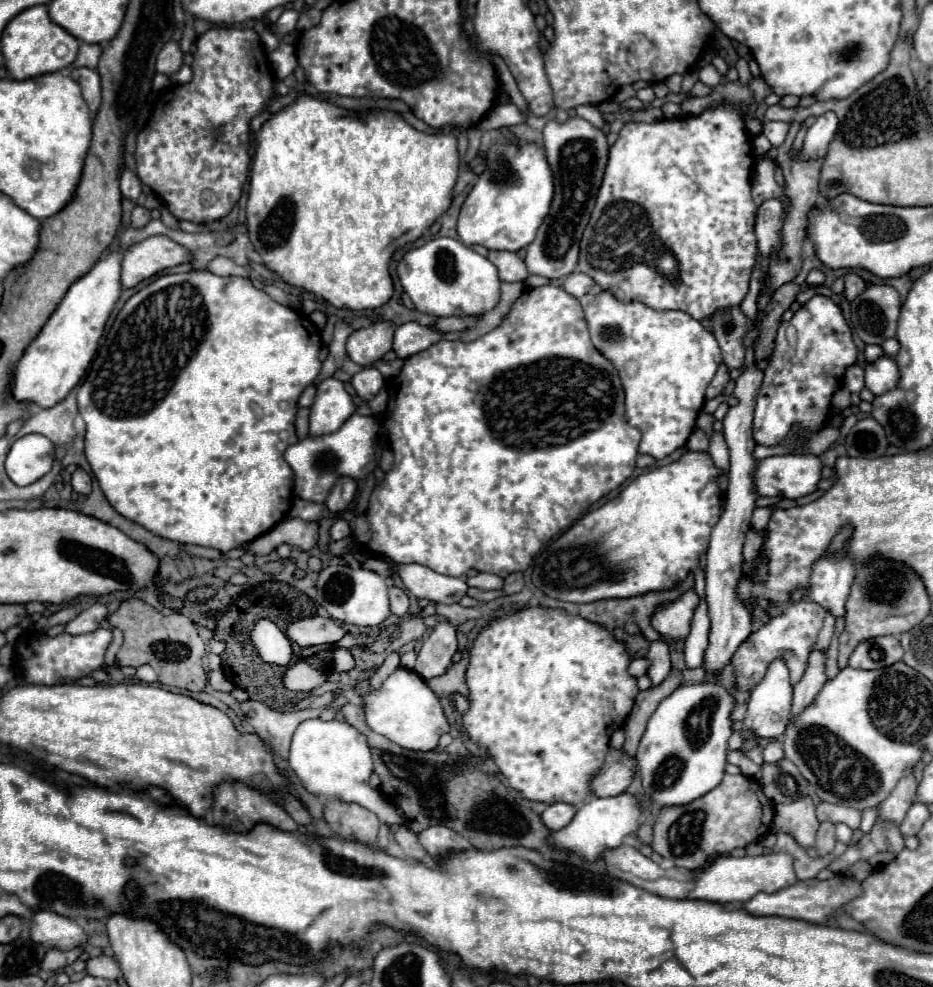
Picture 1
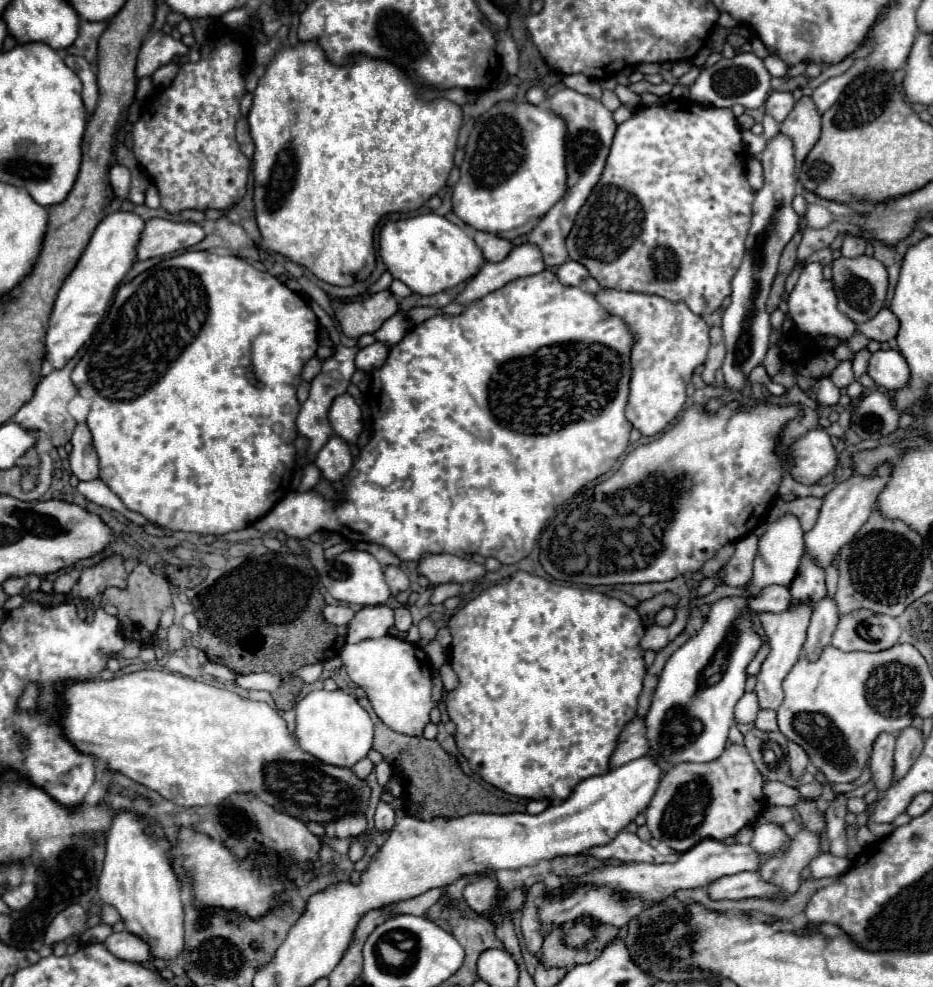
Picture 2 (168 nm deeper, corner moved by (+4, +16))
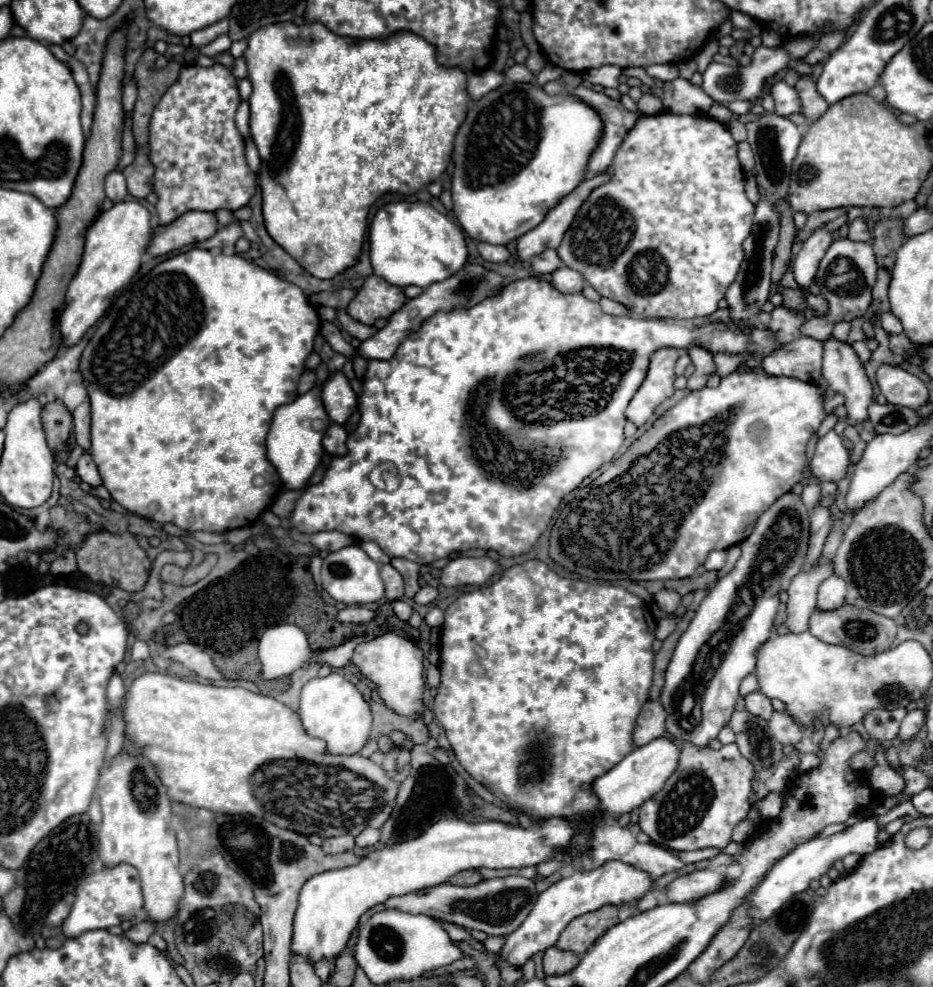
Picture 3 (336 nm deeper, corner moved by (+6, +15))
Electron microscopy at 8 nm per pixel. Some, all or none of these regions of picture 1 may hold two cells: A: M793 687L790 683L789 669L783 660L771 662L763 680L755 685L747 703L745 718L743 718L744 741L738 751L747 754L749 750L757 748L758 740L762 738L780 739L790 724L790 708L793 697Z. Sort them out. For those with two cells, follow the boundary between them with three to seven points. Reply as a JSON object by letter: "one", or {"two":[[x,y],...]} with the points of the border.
{"A":"one"}

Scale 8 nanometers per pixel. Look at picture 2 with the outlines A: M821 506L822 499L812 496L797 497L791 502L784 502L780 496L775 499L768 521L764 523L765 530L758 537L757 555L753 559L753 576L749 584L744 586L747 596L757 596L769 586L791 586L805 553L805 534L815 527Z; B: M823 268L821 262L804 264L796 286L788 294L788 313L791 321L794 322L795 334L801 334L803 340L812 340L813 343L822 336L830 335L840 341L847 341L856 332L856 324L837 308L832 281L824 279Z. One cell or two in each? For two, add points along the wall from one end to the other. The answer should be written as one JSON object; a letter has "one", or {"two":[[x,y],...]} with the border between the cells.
{"A":{"two":[[768,521],[789,512],[799,520],[805,533]]},"B":"one"}

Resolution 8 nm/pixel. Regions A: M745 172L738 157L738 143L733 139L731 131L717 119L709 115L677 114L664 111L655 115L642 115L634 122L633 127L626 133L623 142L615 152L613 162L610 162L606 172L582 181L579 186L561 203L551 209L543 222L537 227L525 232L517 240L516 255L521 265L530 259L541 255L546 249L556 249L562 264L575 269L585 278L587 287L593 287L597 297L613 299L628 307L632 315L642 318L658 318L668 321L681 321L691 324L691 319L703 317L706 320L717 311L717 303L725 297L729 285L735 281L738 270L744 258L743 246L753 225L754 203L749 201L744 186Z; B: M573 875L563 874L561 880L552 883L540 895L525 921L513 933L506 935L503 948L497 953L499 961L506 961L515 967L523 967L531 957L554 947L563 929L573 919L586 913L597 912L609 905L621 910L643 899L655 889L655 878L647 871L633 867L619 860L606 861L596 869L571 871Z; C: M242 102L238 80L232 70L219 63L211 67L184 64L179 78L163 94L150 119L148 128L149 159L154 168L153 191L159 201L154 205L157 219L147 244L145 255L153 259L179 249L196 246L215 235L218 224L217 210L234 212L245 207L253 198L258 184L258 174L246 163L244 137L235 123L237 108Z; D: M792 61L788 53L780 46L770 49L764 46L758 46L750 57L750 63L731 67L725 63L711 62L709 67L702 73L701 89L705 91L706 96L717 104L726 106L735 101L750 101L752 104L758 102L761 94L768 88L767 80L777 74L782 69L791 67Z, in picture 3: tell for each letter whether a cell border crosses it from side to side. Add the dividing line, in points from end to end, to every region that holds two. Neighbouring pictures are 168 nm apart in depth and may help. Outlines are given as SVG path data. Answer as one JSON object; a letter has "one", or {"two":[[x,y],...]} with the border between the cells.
{"A":{"two":[[606,172],[607,180],[599,184],[581,202],[556,250]]},"B":"one","C":{"two":[[214,213],[204,210],[188,210],[171,222],[164,224],[156,223]]},"D":"one"}

